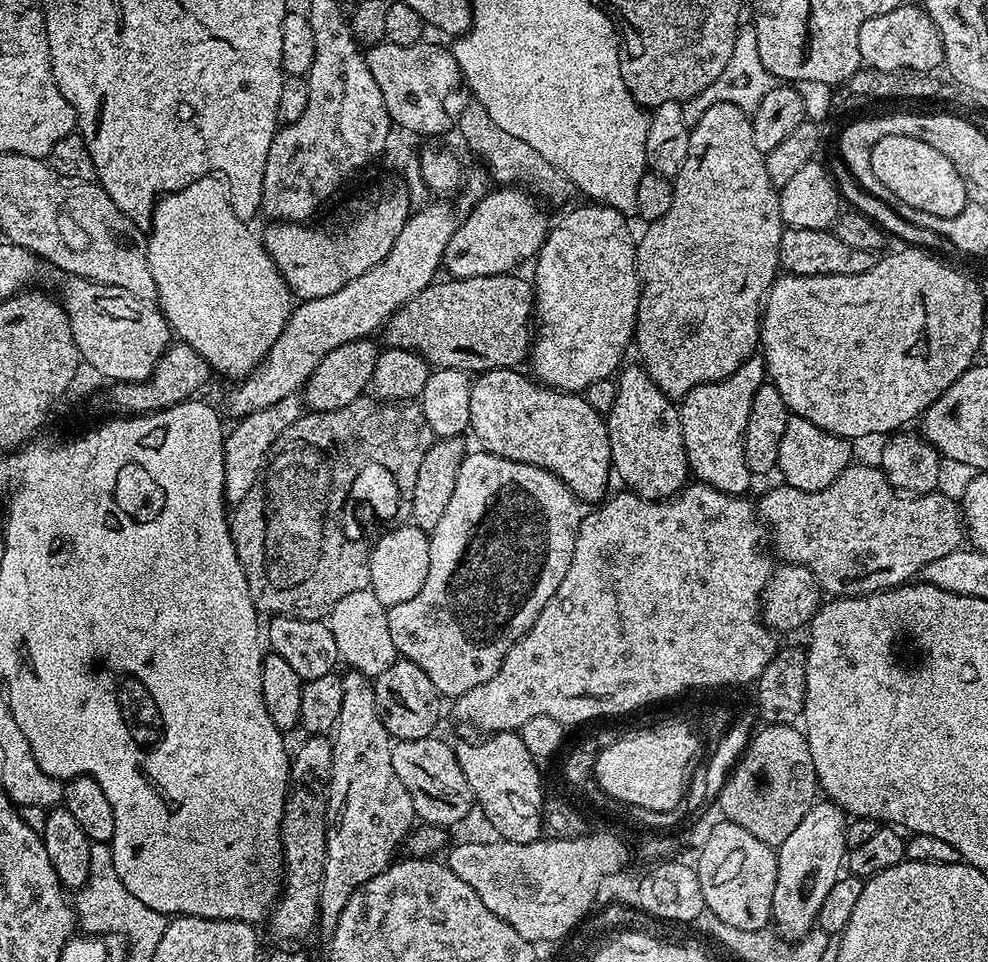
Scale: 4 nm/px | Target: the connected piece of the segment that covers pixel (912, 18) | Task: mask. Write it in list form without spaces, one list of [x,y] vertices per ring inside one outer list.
[[[908,2],[890,10],[890,14],[882,14],[878,18],[870,18],[870,22],[862,22],[862,30],[858,30],[858,50],[860,59],[869,68],[886,70],[887,72],[930,72],[935,73],[944,62],[944,47],[938,26],[924,11]]]

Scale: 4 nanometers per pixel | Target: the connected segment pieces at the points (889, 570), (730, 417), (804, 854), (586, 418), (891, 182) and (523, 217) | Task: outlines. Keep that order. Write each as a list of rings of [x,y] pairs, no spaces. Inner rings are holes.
[[[859,462],[849,464],[848,469],[841,476],[834,478],[834,482],[830,486],[826,486],[826,490],[814,490],[811,492],[810,490],[798,490],[794,486],[783,482],[777,484],[777,488],[770,489],[760,501],[757,499],[754,504],[760,517],[760,523],[770,533],[771,543],[772,540],[776,543],[777,553],[775,552],[775,555],[777,557],[780,555],[782,558],[780,560],[785,565],[800,564],[803,567],[809,568],[816,576],[821,589],[832,598],[839,598],[841,596],[869,596],[872,592],[887,592],[889,588],[898,588],[902,584],[909,583],[913,578],[919,577],[930,562],[934,562],[937,558],[942,558],[945,554],[961,551],[962,545],[966,540],[962,508],[957,501],[955,504],[950,497],[943,496],[943,491],[940,490],[927,492],[921,496],[905,494],[897,490],[894,486],[890,486],[890,482],[884,477],[884,473],[880,471],[879,467],[873,465],[871,468],[870,465],[859,464]]]
[[[753,354],[734,374],[718,382],[699,384],[687,392],[679,401],[680,421],[682,422],[682,442],[686,446],[686,458],[691,475],[701,484],[708,484],[714,490],[722,490],[727,496],[744,496],[747,488],[754,483],[752,471],[746,466],[744,453],[744,431],[750,418],[750,402],[754,394],[766,383],[763,355]]]
[[[817,802],[812,805],[806,818],[802,818],[797,828],[787,836],[786,842],[780,844],[776,862],[778,874],[774,886],[772,920],[777,924],[775,927],[781,937],[796,942],[807,936],[817,923],[817,916],[826,901],[826,894],[841,878],[842,869],[846,864],[845,823],[846,813],[843,808],[831,802]]]
[[[495,368],[489,372],[481,372],[472,380],[472,389],[470,390],[470,432],[480,439],[480,444],[485,448],[485,453],[491,454],[493,457],[501,456],[504,459],[512,459],[518,463],[533,464],[536,467],[545,468],[547,471],[554,473],[567,488],[576,495],[577,500],[587,502],[587,500],[596,500],[592,502],[600,502],[609,495],[608,475],[613,475],[612,467],[612,451],[610,450],[610,438],[608,437],[608,426],[605,417],[594,411],[585,401],[583,395],[574,392],[558,392],[554,388],[548,387],[546,384],[537,382],[531,375],[525,374],[523,371],[515,368]]]
[[[887,136],[872,147],[868,154],[868,167],[874,170],[874,178],[890,190],[906,206],[914,206],[914,210],[922,210],[926,214],[938,214],[938,218],[954,218],[969,204],[968,191],[954,170],[954,162],[946,158],[946,154],[938,154],[934,146],[909,136]]]
[[[500,186],[489,191],[473,208],[467,209],[468,216],[457,223],[450,242],[446,242],[443,271],[457,280],[466,278],[482,278],[483,276],[502,276],[517,271],[519,264],[531,261],[540,252],[544,239],[548,237],[550,219],[539,208],[537,197],[515,186]]]

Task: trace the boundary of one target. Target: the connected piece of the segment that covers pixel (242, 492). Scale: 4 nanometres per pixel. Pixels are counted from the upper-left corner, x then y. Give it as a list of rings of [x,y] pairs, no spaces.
[[[294,395],[282,398],[282,402],[274,402],[274,406],[266,406],[266,410],[241,416],[235,421],[236,429],[233,432],[231,429],[224,438],[224,498],[229,505],[235,506],[242,502],[242,498],[246,498],[246,494],[250,494],[250,486],[254,486],[260,476],[271,453],[272,444],[301,415],[301,397]]]

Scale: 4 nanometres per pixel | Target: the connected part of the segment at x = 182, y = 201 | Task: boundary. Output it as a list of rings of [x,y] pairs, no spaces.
[[[213,174],[203,176],[194,182],[190,182],[182,190],[170,192],[166,196],[161,196],[156,201],[156,206],[152,210],[152,226],[147,233],[148,237],[148,265],[150,274],[154,274],[154,286],[156,287],[156,300],[158,301],[159,311],[164,313],[168,319],[168,327],[172,329],[177,341],[191,346],[200,357],[208,363],[209,369],[220,376],[229,376],[232,382],[239,381],[248,376],[256,368],[259,368],[265,356],[274,346],[274,342],[288,321],[288,315],[294,307],[294,297],[288,284],[282,278],[278,266],[272,260],[272,254],[264,248],[263,239],[251,232],[249,225],[238,214],[234,214],[234,206],[230,206],[228,197],[228,185],[224,183],[219,175]]]

